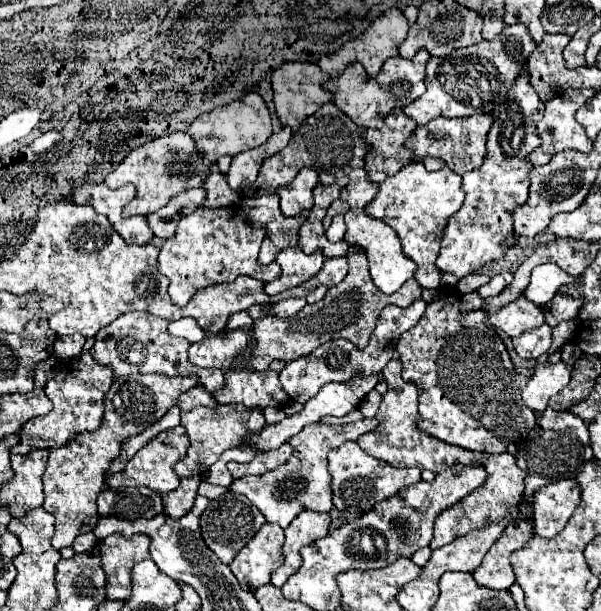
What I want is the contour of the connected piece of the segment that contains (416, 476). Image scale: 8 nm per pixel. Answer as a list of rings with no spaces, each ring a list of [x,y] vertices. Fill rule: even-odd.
[[[346,441],[342,447],[336,451],[332,449],[328,455],[328,471],[332,477],[332,501],[338,511],[348,511],[348,509],[360,509],[368,511],[376,501],[384,501],[392,495],[396,495],[402,487],[414,485],[420,481],[420,471],[414,469],[396,469],[390,467],[388,463],[382,463],[370,455],[366,455],[356,441]]]

